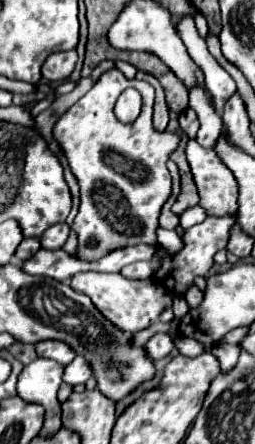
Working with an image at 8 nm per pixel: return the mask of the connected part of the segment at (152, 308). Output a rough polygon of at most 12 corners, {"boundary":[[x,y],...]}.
{"boundary":[[79,273],[69,281],[129,335],[173,303],[153,279]]}

